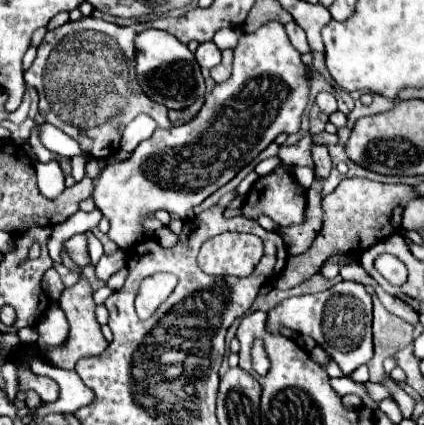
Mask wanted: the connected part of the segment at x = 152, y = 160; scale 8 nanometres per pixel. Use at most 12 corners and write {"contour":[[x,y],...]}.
{"contour":[[280,22],[242,34],[198,116],[108,164],[92,200],[128,250],[278,134],[310,70]]}

